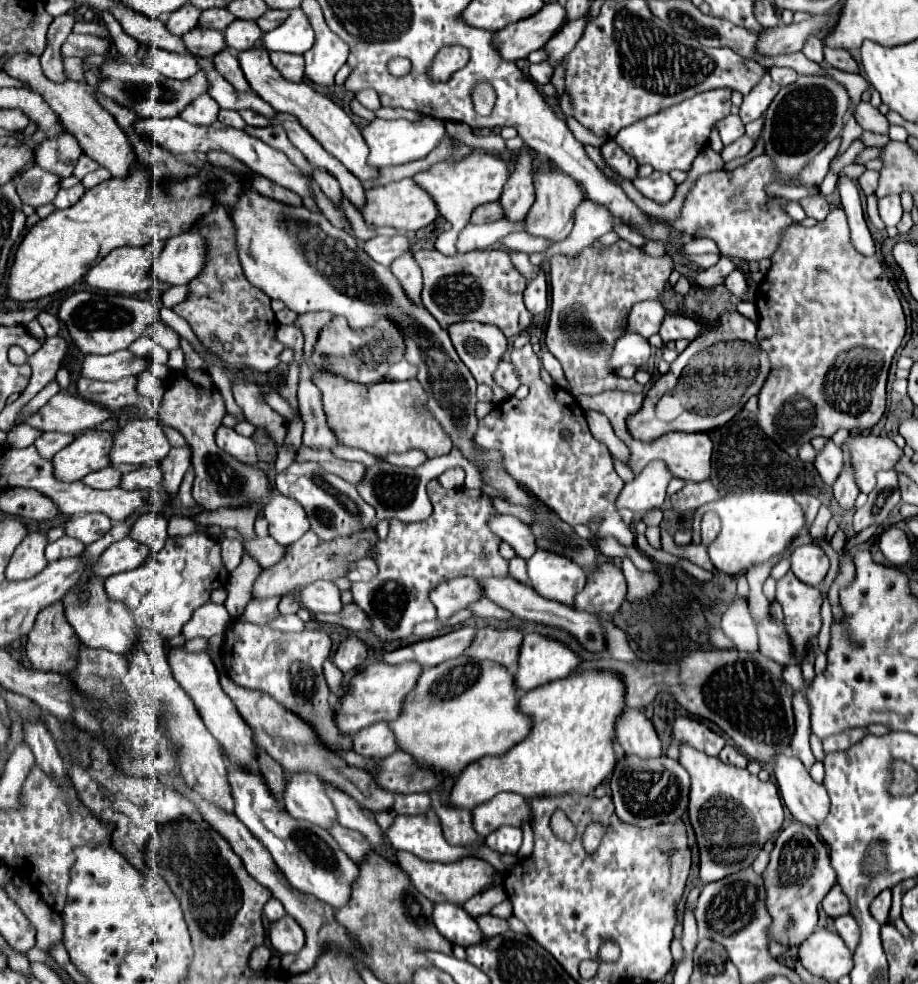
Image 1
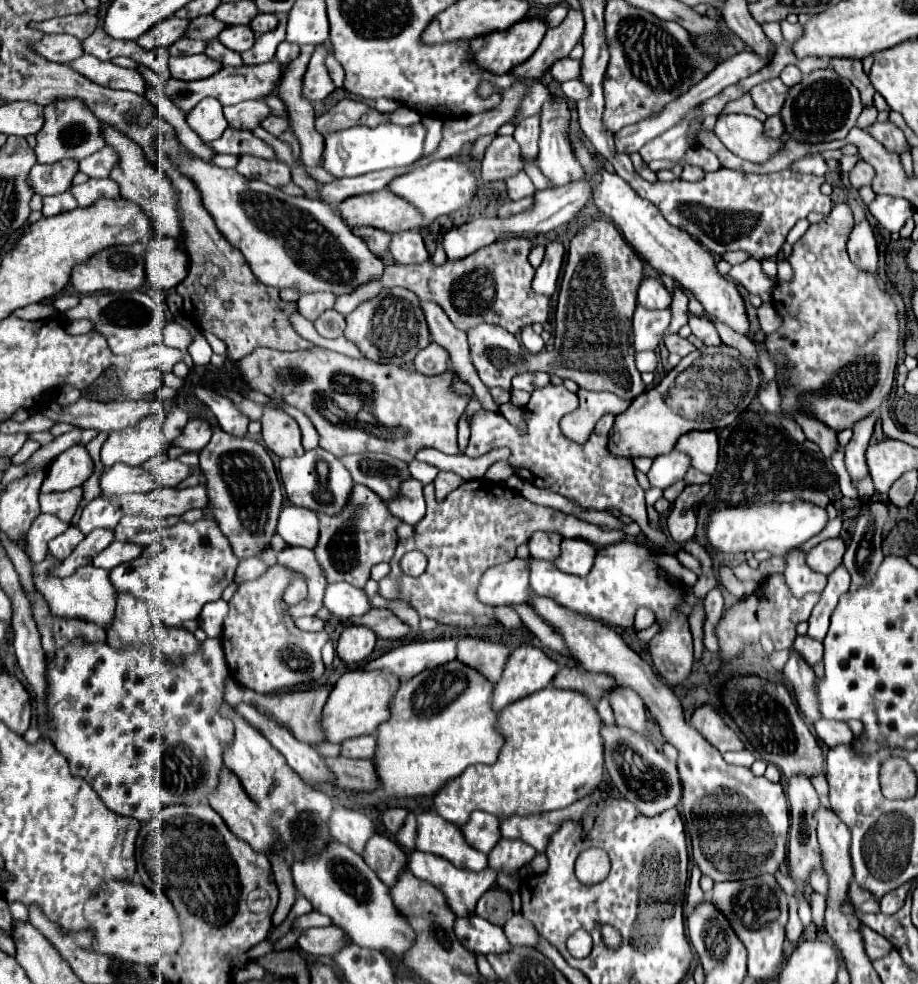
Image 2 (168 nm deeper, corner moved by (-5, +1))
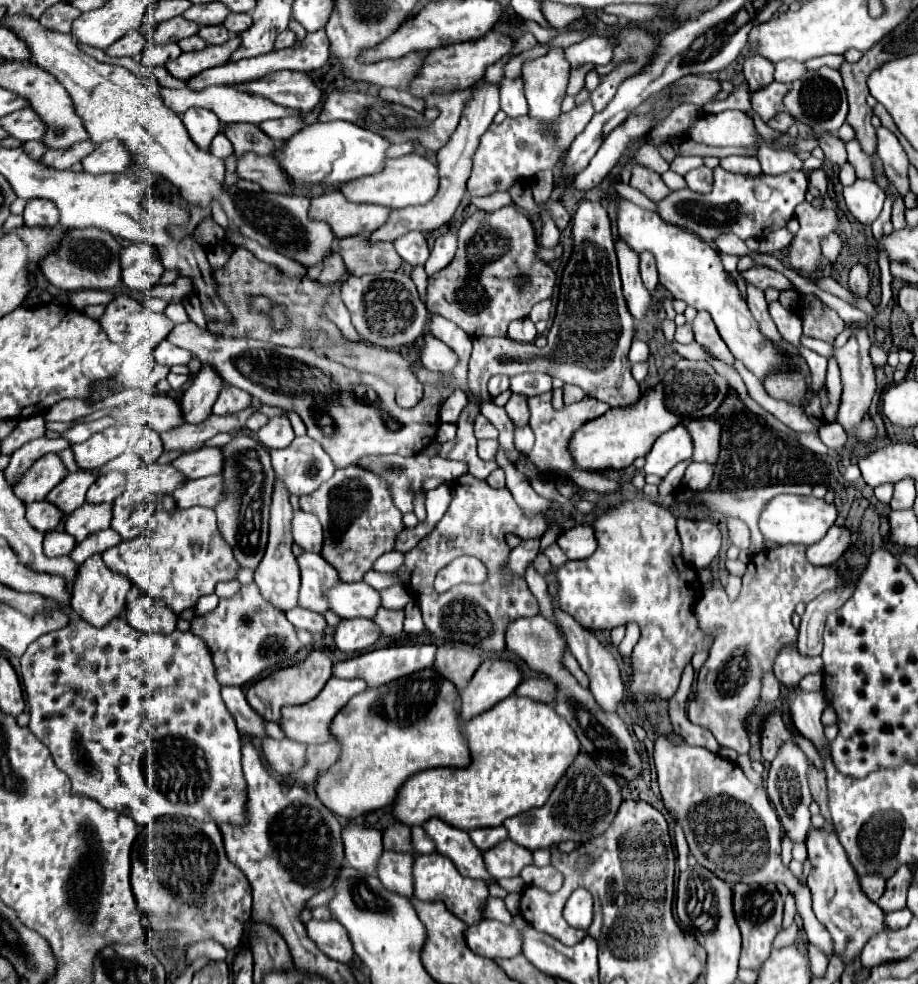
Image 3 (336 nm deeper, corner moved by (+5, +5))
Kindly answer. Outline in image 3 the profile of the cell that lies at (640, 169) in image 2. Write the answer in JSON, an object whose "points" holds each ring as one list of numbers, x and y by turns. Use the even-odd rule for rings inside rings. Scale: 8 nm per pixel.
{"points":[[634,167,632,169,630,185,634,189,642,191,654,203,658,203,660,199,664,199,670,193,670,189,664,185,664,181,660,179,660,175,654,173,654,171,650,171,650,169,644,169,644,167]]}

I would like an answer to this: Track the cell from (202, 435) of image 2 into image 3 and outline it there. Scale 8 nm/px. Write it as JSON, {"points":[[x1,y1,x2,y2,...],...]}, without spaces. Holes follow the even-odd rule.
{"points":[[202,365,198,375,194,377,194,383,188,387,188,391,182,397,182,411,186,421,200,423,202,419,208,419,222,387,224,381,220,379,218,371,214,371,214,367,210,365]]}

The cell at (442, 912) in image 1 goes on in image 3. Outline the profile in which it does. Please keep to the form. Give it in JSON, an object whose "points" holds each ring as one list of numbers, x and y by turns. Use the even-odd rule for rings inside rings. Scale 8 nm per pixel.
{"points":[[484,919,466,931,468,947,488,959,506,959,522,953,522,935,514,925]]}

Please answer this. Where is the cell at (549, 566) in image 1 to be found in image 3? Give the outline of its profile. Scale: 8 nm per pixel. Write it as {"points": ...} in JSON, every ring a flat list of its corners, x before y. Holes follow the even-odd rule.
{"points":[[574,525,558,537,558,545,564,549,568,559,584,559,596,551,596,537,592,525]]}

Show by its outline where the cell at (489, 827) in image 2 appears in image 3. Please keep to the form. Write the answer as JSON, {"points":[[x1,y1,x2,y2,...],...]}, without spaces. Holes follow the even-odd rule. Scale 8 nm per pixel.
{"points":[[504,825,500,827,490,827,490,829,474,829,470,831,470,839,474,841,474,845,480,849,480,851,488,851,490,847,498,845,500,841,508,839,508,831]]}

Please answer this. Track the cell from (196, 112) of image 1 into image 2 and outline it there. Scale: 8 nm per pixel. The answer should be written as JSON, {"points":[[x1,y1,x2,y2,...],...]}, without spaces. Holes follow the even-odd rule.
{"points":[[212,97,202,99,186,115,186,121,198,133,198,137,206,143,218,139,224,133,224,129,228,127,228,121,224,119,224,113,222,113,222,103,218,103]]}

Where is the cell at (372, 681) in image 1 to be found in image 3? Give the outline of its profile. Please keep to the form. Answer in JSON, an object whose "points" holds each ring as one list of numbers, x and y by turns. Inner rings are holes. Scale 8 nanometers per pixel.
{"points":[[330,679,326,683,326,687,320,691,320,695,316,699,312,699,310,703,304,705,288,705,282,707,282,721,280,721,280,729,284,731,284,735,290,741,302,743,302,745,320,745,326,741,332,741,328,725,330,719,344,707,346,701,350,701,350,697,358,695,360,691,366,689,366,683,362,683,362,679]]}

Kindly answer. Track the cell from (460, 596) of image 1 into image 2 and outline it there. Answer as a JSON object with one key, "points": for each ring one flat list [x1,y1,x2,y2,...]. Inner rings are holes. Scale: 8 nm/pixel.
{"points":[[512,559,484,571,476,589,476,597,486,605,506,605,526,601,526,591,528,575,524,575,524,559]]}

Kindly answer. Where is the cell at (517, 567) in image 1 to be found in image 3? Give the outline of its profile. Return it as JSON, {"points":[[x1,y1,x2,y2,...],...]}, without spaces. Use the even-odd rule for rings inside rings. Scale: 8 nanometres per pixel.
{"points":[[624,499,622,503,594,517,594,531,598,539,598,549,594,551,594,555,580,561,568,561,560,569,554,569,546,559,546,555,538,555,534,559,534,567,542,575,546,571,556,571,560,585,558,587,560,607,566,613,570,613,578,623,582,623,586,629,592,631,614,629,618,625,636,621,640,627,641,638,630,657,630,667,632,667,630,691,636,697,668,701,676,693,680,675,684,667,690,663,692,655,696,651,710,649,712,645,712,635,704,633,698,627,698,619,694,615,694,607,702,595,702,585,698,579,698,571,682,557,682,541,676,531,676,517,668,509,648,499]]}

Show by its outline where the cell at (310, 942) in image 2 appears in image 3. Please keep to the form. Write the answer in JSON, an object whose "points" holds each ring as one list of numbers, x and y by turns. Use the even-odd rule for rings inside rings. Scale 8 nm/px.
{"points":[[308,921,308,935,314,939,314,943,332,959,350,963,354,959,354,949,350,943,348,931,338,921]]}

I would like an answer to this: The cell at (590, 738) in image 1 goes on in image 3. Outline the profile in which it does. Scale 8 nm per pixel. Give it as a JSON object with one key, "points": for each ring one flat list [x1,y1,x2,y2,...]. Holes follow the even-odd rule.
{"points":[[516,695,464,723,462,735,468,741,470,765,466,769,426,769,406,779,392,809,392,817,398,823,414,827,438,817,464,831,498,827,508,817,542,807,562,771,570,767,580,751,574,731,550,705]]}

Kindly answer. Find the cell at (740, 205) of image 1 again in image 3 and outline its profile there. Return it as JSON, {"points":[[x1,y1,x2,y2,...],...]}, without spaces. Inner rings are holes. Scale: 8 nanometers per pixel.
{"points":[[722,167,714,169,714,189,710,195,698,195,690,189,682,189,682,191,672,191,666,199,662,199,658,205,660,217,672,225,678,225,690,233,696,233,700,239,712,243,720,233,734,233,738,235,742,241,752,237,752,239,764,239,770,231,774,229,782,229,786,227,786,223,794,217,794,209,804,201,808,191,808,179,804,171,788,171,782,175,734,175,724,171]]}

